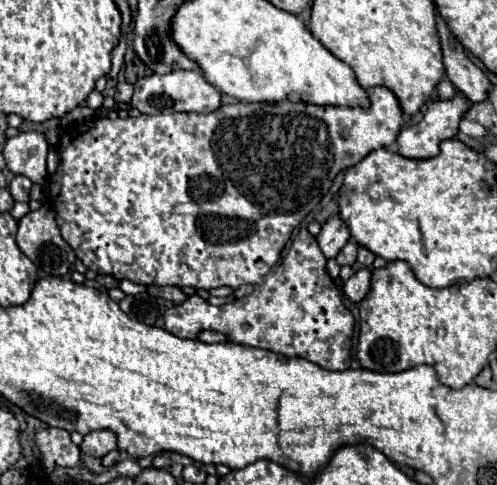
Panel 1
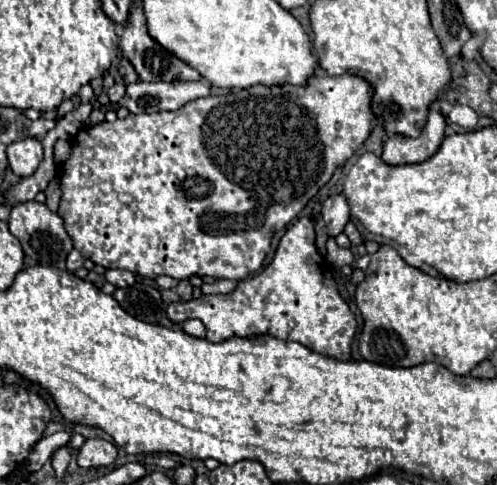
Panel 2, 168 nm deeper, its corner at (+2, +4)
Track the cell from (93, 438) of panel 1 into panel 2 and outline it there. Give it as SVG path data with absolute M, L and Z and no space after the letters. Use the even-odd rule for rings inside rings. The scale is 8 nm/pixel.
M88 438L78 452L78 466L82 468L102 468L110 466L116 458L116 446L102 438Z

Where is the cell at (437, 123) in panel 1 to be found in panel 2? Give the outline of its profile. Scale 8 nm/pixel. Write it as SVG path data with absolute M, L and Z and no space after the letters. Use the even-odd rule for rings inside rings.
M430 110L428 122L418 138L406 138L406 136L390 136L384 144L382 160L386 164L418 164L422 160L428 160L442 144L444 140L444 128L446 128L446 118Z

